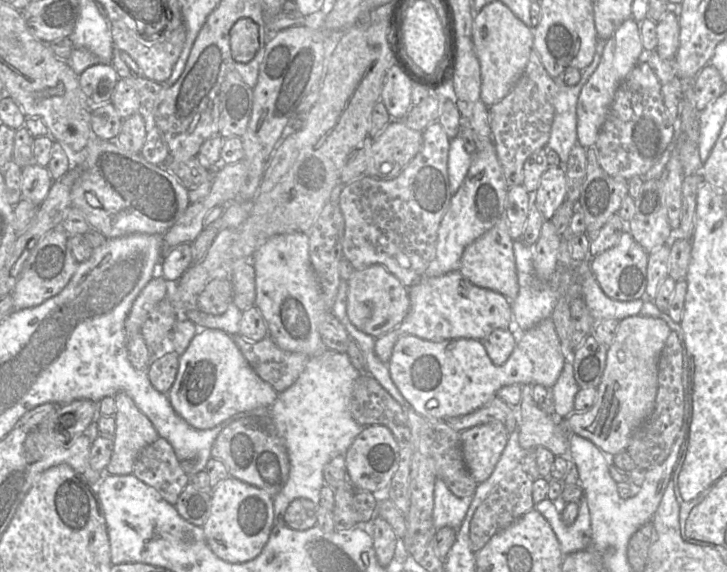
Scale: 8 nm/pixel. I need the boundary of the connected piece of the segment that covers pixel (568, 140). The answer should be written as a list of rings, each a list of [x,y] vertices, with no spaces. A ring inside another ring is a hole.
[[[598,39],[596,53],[592,62],[581,71],[581,79],[576,85],[565,84],[563,78],[554,78],[557,94],[553,98],[555,109],[550,137],[545,147],[557,152],[561,162],[568,161],[572,147],[578,142],[577,137],[577,102],[583,86],[596,70],[606,41]]]

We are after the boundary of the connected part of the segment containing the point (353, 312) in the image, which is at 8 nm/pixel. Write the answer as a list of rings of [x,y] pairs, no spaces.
[[[374,264],[361,270],[355,270],[346,281],[347,315],[351,323],[359,330],[374,338],[397,327],[407,315],[410,307],[408,288],[390,273],[383,265]]]

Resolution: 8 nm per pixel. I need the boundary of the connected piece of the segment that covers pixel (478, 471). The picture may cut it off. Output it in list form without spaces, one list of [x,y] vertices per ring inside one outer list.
[[[492,421],[460,432],[463,458],[479,484],[490,477],[509,438],[504,422]]]

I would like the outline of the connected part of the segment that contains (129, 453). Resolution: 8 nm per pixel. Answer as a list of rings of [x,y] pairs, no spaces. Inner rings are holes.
[[[119,392],[114,398],[116,430],[106,474],[129,475],[133,473],[138,454],[158,439],[159,435],[151,421],[138,409],[130,396]]]

